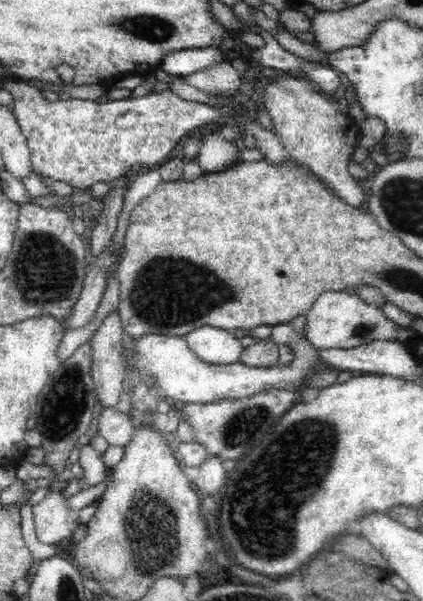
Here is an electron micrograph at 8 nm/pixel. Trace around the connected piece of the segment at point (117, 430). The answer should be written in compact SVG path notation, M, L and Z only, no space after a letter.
M118 406L102 409L97 418L98 433L107 444L124 447L131 442L136 428L128 415L118 411Z

